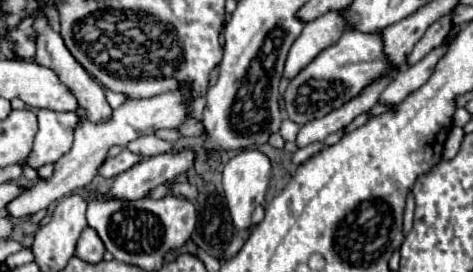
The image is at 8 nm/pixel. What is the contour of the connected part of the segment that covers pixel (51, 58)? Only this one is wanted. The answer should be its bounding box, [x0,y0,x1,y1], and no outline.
[35,22,111,122]

